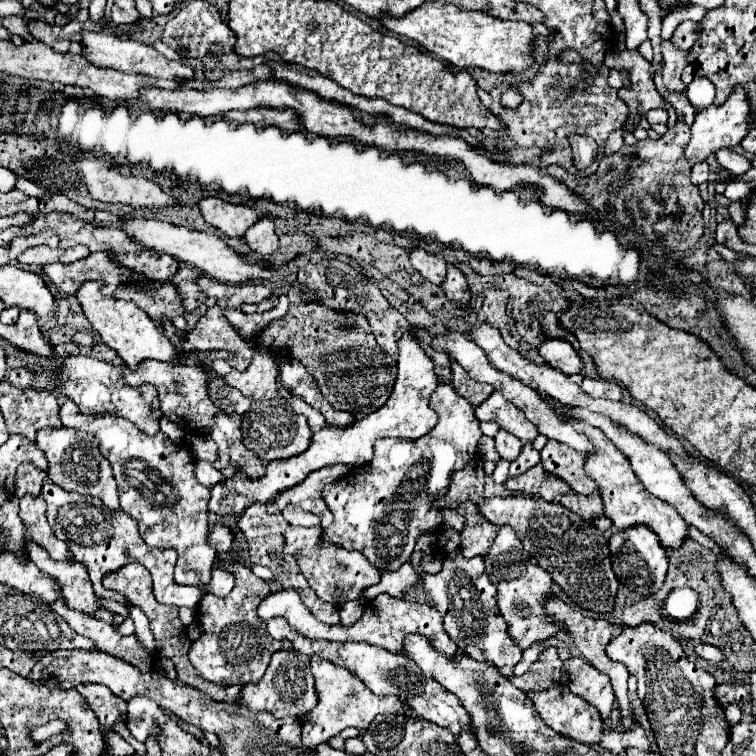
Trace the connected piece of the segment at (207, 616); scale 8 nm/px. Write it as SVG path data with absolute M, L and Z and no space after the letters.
M231 560L227 564L231 574L235 576L235 588L227 598L211 594L201 598L197 606L197 618L203 626L203 636L191 644L189 660L203 674L203 678L215 684L229 686L259 682L269 666L271 656L277 650L289 650L291 642L271 638L257 614L259 602L271 594L269 584L257 578L245 564L235 564Z

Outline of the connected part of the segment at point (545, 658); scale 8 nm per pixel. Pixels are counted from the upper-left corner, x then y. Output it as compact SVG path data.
M547 648L523 676L509 678L523 692L543 692L561 682L561 660L555 648Z

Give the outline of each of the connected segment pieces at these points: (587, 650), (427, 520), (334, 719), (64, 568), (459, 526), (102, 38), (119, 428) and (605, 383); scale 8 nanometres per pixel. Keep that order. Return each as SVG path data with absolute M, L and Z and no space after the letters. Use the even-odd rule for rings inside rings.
M551 596L549 604L547 604L547 614L553 616L553 620L559 620L561 624L565 624L567 632L571 634L571 638L575 640L575 646L581 650L583 658L595 666L599 672L605 672L609 678L611 678L611 686L615 690L615 698L617 698L617 704L619 704L619 720L621 720L621 726L623 730L629 730L635 726L635 716L633 716L633 708L631 708L631 702L627 698L627 668L619 662L613 662L611 658L607 658L605 654L605 646L607 642L611 640L611 626L609 622L605 620L591 620L591 618L585 618L581 612L575 612L571 606L567 606L565 602L561 602L557 596Z
M441 384L433 392L431 408L439 414L439 422L427 436L421 436L419 440L381 438L375 442L375 456L369 464L353 468L343 480L323 486L321 498L333 514L333 524L323 530L321 540L345 550L359 550L377 570L399 570L411 558L417 538L421 534L437 532L443 526L441 508L433 508L433 502L447 494L451 476L475 460L483 432L479 428L479 420L473 416L471 402L461 398L449 384Z
M311 656L311 672L315 676L315 690L319 696L319 704L301 718L301 740L307 748L317 748L323 742L329 742L333 736L343 732L347 726L365 732L371 720L377 714L403 714L403 702L395 700L395 696L375 696L365 684L359 684L351 672L323 660L319 656Z
M31 538L25 540L25 546L27 546L25 552L37 564L37 568L57 580L57 584L61 586L63 598L67 600L67 604L71 604L71 608L81 612L93 612L97 608L95 592L87 574L87 566L83 562L77 562L73 558L61 560L61 562L51 560L47 550Z
M443 510L443 518L447 526L453 526L457 532L463 530L463 518L455 510Z
M83 32L81 36L83 36L81 54L91 64L95 64L97 68L115 68L115 70L121 70L121 72L143 72L143 74L151 74L151 76L157 76L157 78L181 78L181 80L195 78L195 70L191 66L187 66L181 60L167 60L165 56L161 56L149 44L135 42L135 40L121 38L121 36L103 34L103 32Z
M67 400L61 406L59 416L63 426L89 432L99 440L101 454L113 466L121 508L137 522L145 544L177 550L177 584L197 586L207 594L203 586L211 582L211 566L217 558L217 552L209 546L207 526L207 504L211 494L209 488L195 478L195 458L191 450L169 440L163 432L147 436L145 432L139 432L135 424L119 416L83 416L73 400Z
M583 378L581 390L587 392L593 398L607 398L607 400L621 400L621 386L613 380L603 380L603 378Z

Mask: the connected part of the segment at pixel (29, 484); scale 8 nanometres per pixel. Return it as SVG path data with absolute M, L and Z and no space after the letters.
M21 464L17 468L17 476L15 476L15 496L17 498L21 498L25 494L39 496L45 478L47 478L47 472L43 472L41 468L37 468L33 464Z

